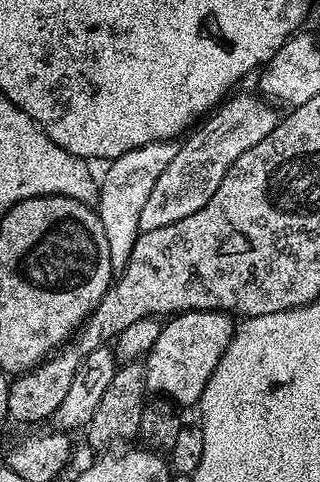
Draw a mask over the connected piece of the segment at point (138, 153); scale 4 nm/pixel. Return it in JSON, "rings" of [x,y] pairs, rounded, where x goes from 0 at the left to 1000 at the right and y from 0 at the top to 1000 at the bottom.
{"rings":[[[475,293],[447,305],[422,305],[422,313],[397,313],[372,322],[331,344],[334,355],[325,367],[319,363],[306,386],[297,432],[322,463],[322,479],[331,481],[334,517],[359,566],[397,554],[409,537],[409,521],[444,485],[434,471],[434,444],[447,440],[447,429],[459,423],[497,363],[522,355],[553,313],[556,303],[541,293]]]}

